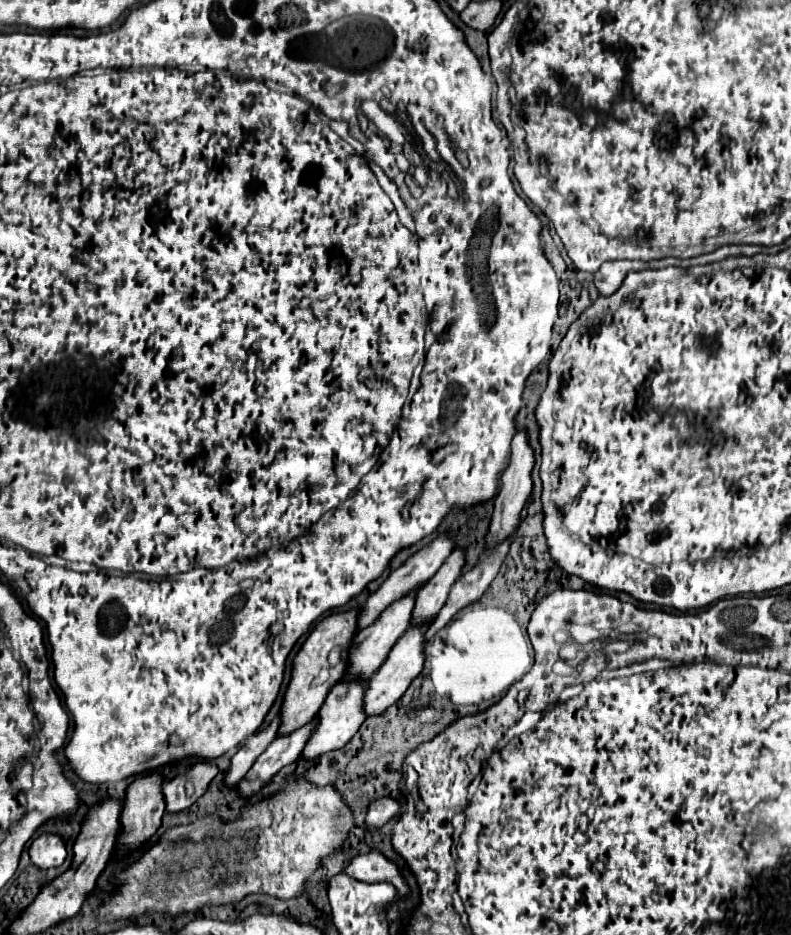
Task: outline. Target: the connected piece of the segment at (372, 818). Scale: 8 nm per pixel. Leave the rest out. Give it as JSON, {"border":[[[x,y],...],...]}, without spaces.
{"border":[[[382,797],[382,799],[372,801],[372,803],[368,805],[368,813],[366,813],[366,819],[364,819],[366,829],[384,825],[398,809],[400,809],[400,801],[390,799],[390,797]]]}

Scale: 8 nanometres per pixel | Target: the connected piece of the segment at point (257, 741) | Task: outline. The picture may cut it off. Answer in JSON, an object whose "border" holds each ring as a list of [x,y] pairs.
{"border":[[[276,717],[270,725],[266,725],[264,729],[256,731],[250,739],[246,739],[246,743],[238,749],[238,753],[232,757],[230,761],[230,769],[224,775],[224,785],[226,787],[236,787],[238,781],[248,773],[248,769],[252,767],[252,763],[266,751],[266,747],[276,739],[280,727],[280,717]]]}

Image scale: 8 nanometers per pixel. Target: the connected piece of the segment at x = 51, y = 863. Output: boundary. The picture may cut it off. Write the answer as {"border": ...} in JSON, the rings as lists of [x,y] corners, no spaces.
{"border":[[[40,835],[30,845],[30,859],[38,869],[54,869],[66,859],[66,843],[60,835]]]}

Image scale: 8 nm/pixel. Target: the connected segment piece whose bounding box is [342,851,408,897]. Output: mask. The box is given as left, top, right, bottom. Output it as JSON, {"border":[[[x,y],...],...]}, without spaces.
{"border":[[[368,851],[364,855],[356,855],[342,873],[346,873],[352,879],[368,881],[368,883],[380,883],[380,881],[392,883],[402,897],[406,897],[406,893],[408,893],[408,887],[400,875],[398,867],[378,851]]]}

